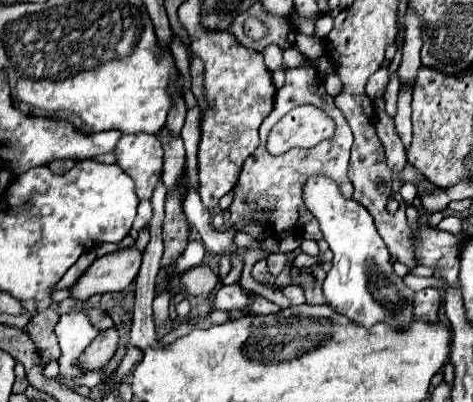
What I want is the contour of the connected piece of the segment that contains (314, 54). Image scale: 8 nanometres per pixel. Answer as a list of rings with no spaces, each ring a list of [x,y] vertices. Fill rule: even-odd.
[[[298,37],[296,39],[296,45],[300,47],[300,51],[302,53],[306,53],[308,57],[312,57],[312,59],[318,59],[318,57],[322,57],[324,55],[324,45],[320,45],[320,41],[318,39],[314,39],[314,37]]]

